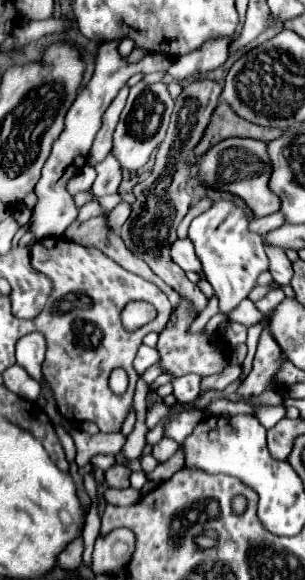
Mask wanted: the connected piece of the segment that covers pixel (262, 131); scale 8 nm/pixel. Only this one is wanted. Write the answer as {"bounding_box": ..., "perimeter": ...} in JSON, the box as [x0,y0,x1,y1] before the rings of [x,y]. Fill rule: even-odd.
{"bounding_box":[196,102,282,154],"perimeter":[[[220,102],[218,108],[214,110],[212,122],[206,128],[204,138],[200,140],[200,146],[196,146],[196,154],[206,154],[212,146],[216,146],[216,142],[222,142],[226,138],[256,138],[262,142],[272,142],[272,138],[278,138],[282,134],[282,130],[272,130],[266,126],[256,126],[254,122],[248,122],[244,118],[240,118],[226,102]]]}

